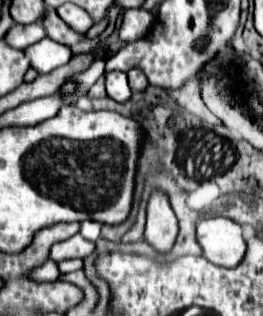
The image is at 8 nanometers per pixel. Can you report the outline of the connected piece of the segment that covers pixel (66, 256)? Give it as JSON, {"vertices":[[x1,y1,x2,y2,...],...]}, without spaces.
{"vertices":[[76,234,64,242,54,244,50,248,48,258,54,262,62,262,62,260,70,260,70,258,86,258,88,254,92,254,92,250,94,250,94,242,88,242,80,234]]}

